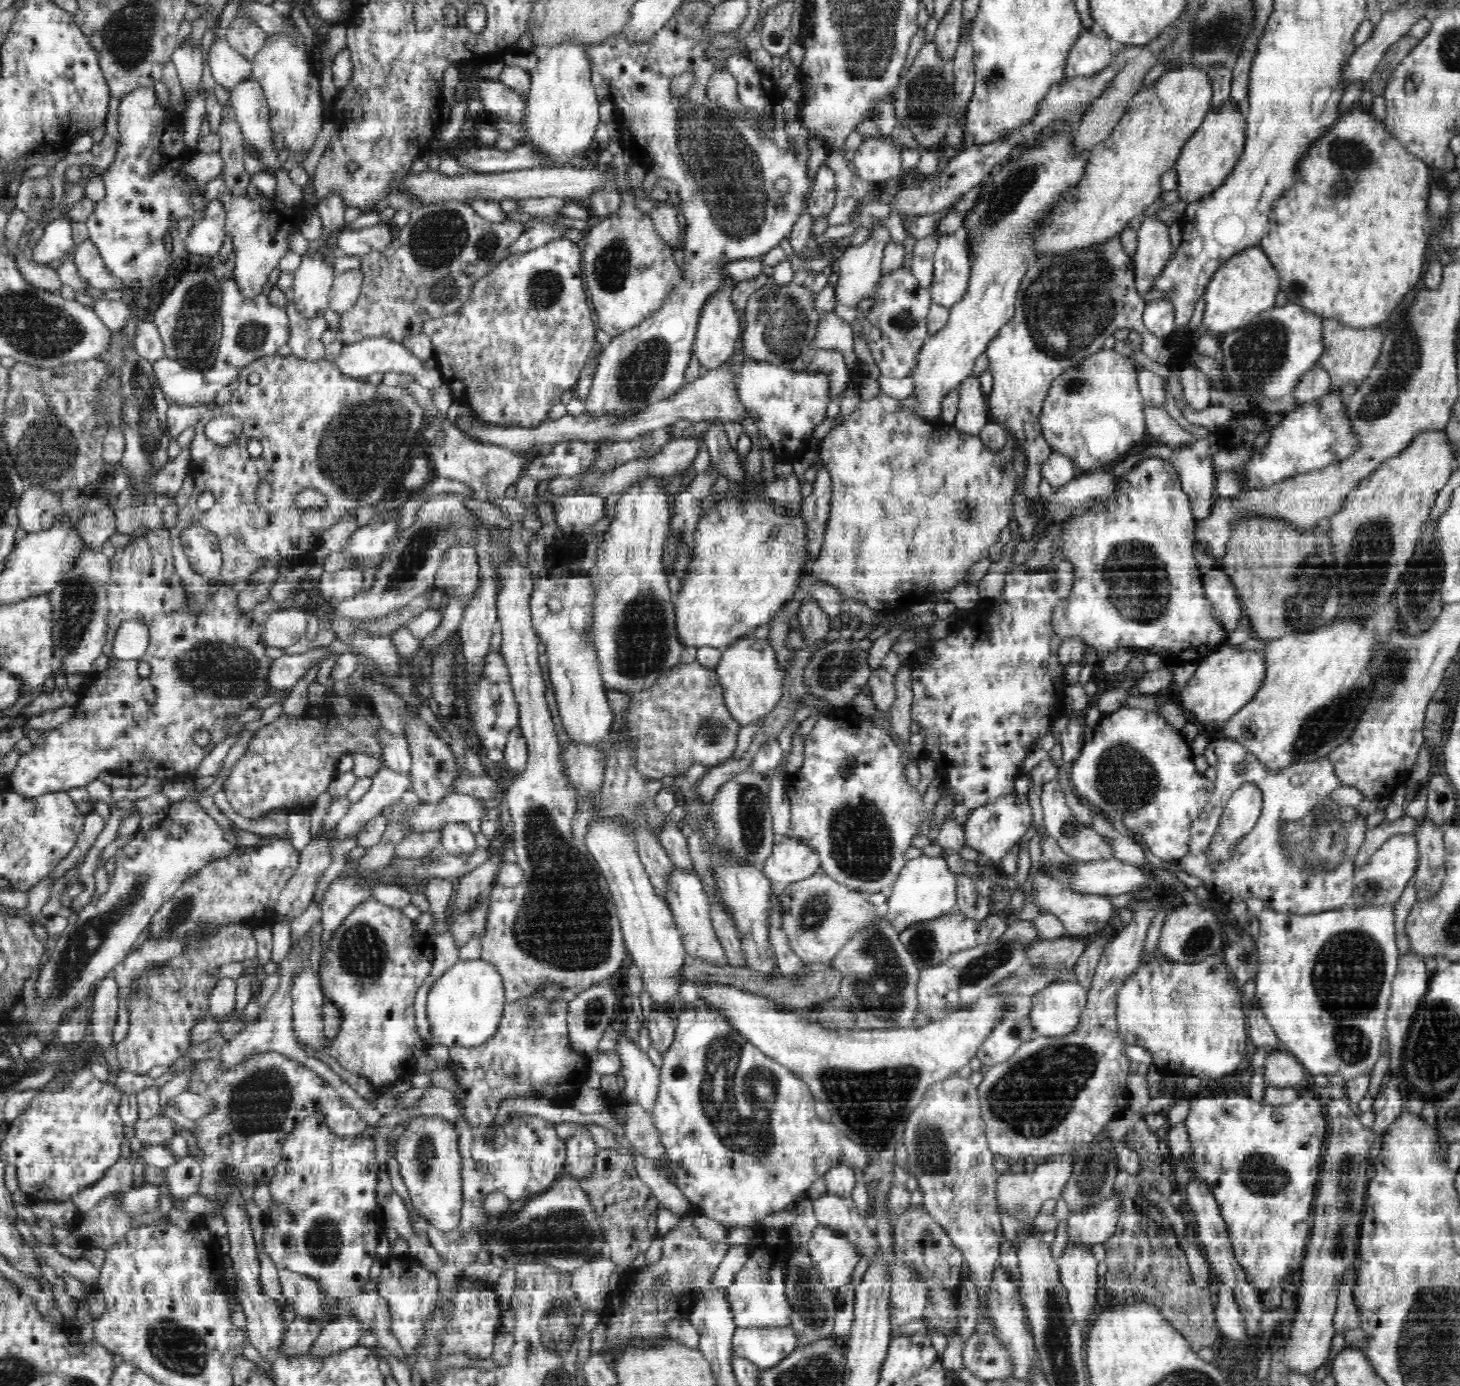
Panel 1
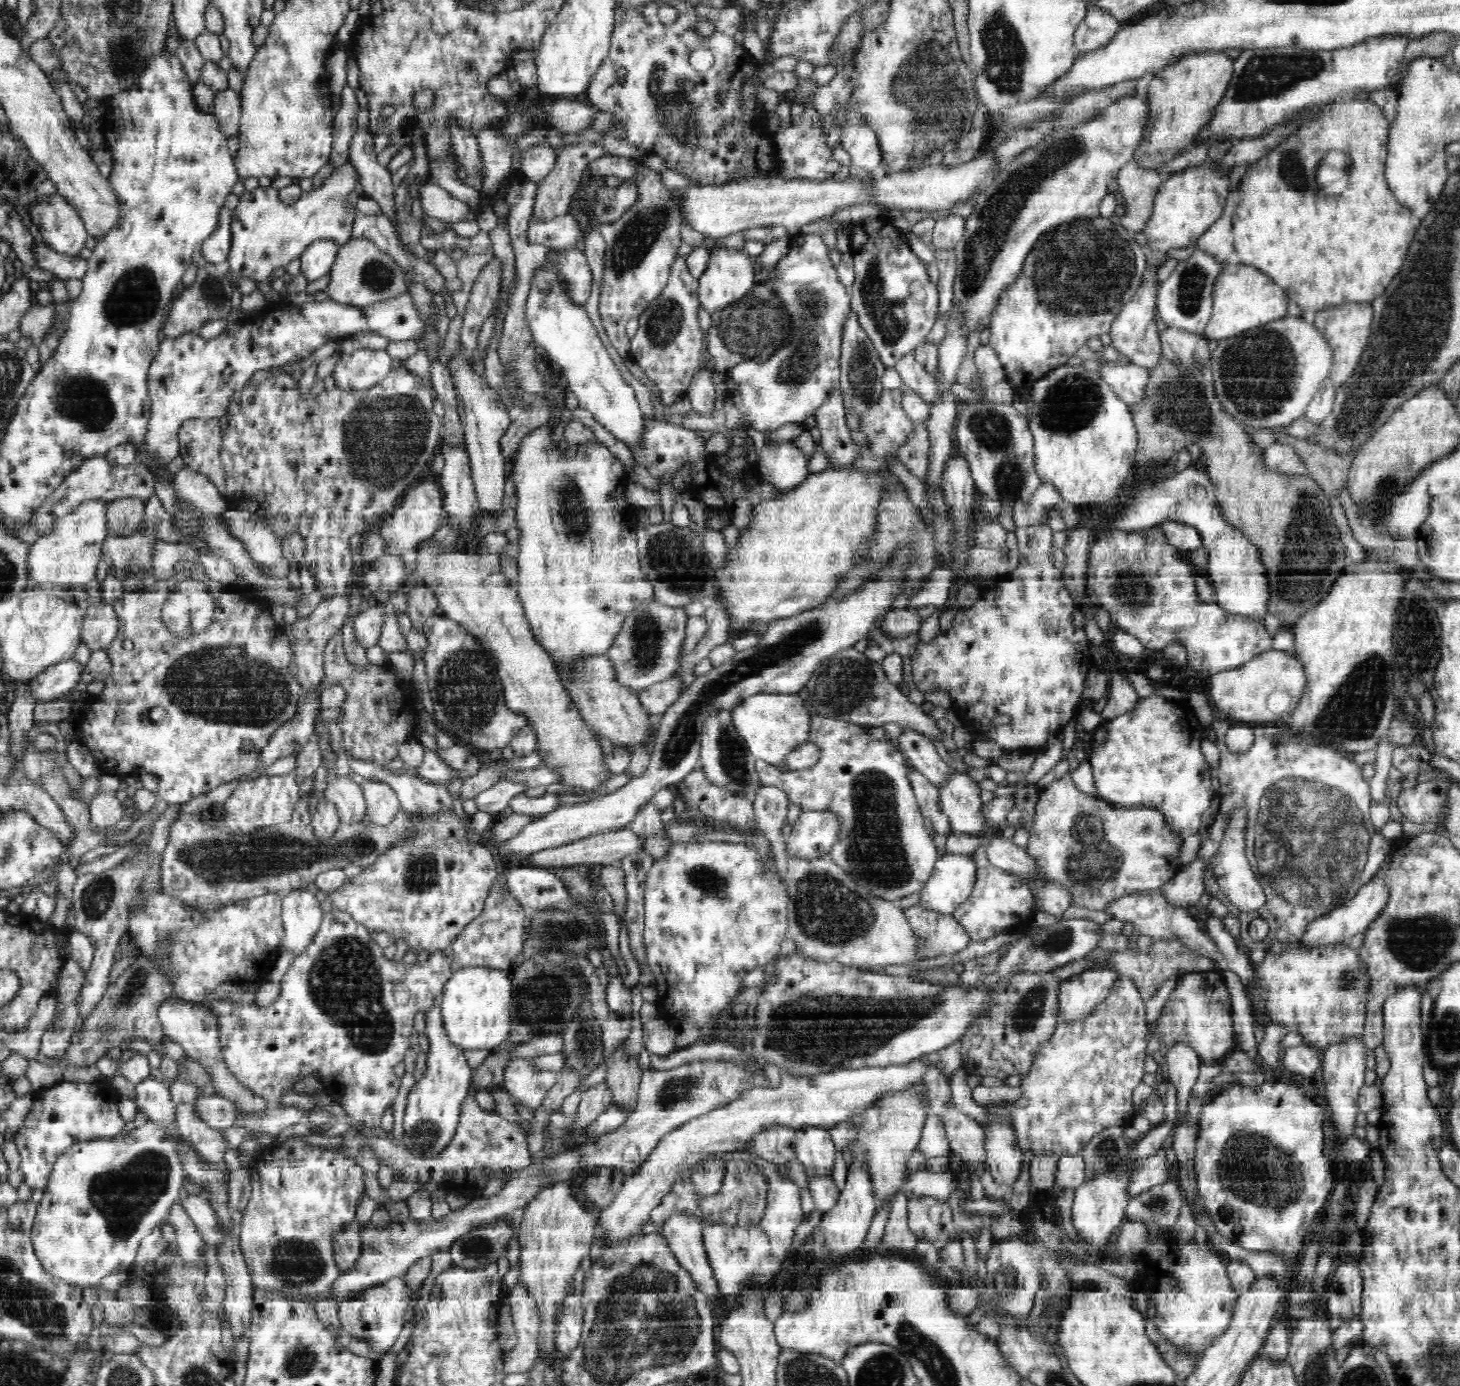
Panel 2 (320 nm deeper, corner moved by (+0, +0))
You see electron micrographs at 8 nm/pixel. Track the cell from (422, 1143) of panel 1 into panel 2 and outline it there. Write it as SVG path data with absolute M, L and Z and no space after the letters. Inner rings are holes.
M438 1002L425 1014L425 1034L428 1052L422 1078L411 1088L403 1117L402 1142L407 1150L418 1158L434 1158L442 1154L452 1142L456 1132L461 1106L469 1095L473 1070L469 1067L463 1048L450 1041L442 1022L442 1008Z

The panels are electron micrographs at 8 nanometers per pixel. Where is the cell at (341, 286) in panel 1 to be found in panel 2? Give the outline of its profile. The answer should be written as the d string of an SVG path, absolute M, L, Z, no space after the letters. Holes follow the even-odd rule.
M352 239L339 246L338 256L328 276L329 298L339 303L363 307L384 300L398 298L407 292L405 271L376 243L370 240Z

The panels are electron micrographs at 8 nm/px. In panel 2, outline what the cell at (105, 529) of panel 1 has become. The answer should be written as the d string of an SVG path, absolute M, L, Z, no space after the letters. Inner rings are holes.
M121 498L107 503L108 535L126 536L140 527L146 503L135 498Z

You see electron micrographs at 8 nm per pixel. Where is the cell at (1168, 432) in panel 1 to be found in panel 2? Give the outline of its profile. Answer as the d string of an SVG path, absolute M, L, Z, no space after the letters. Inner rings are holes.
M1098 358L1098 362L1103 364L1099 374L1122 401L1131 405L1144 400L1144 391L1149 377L1148 368L1121 359L1111 362Z

